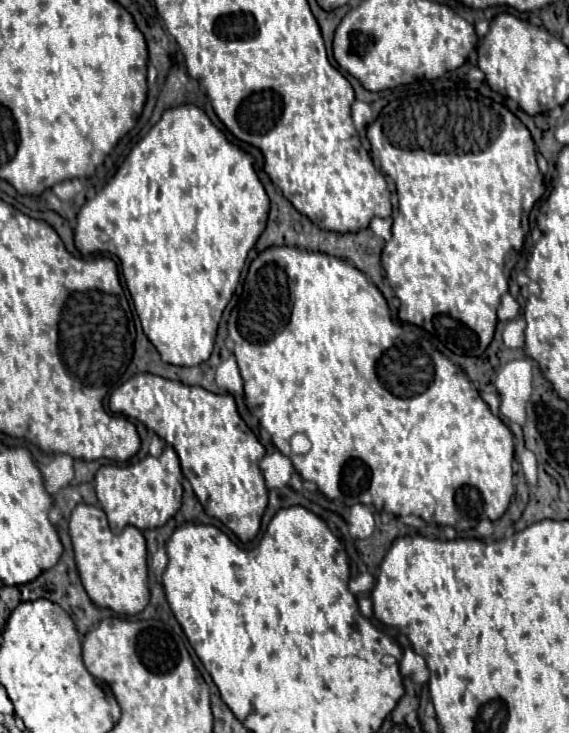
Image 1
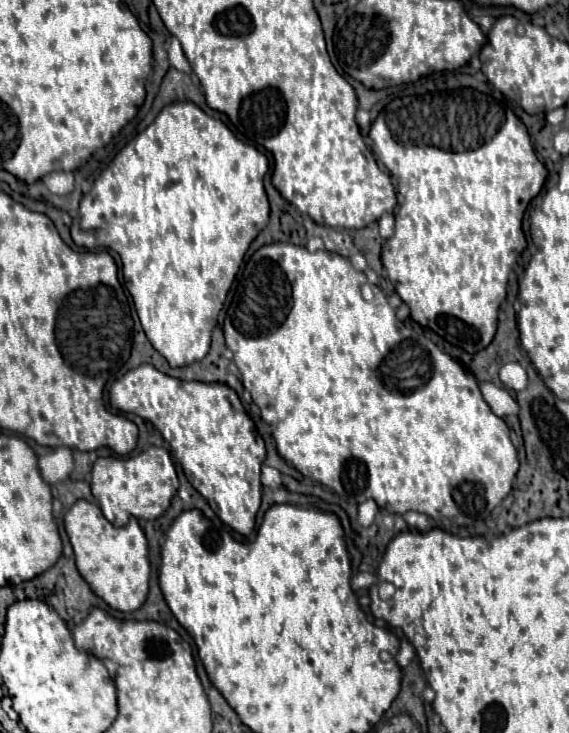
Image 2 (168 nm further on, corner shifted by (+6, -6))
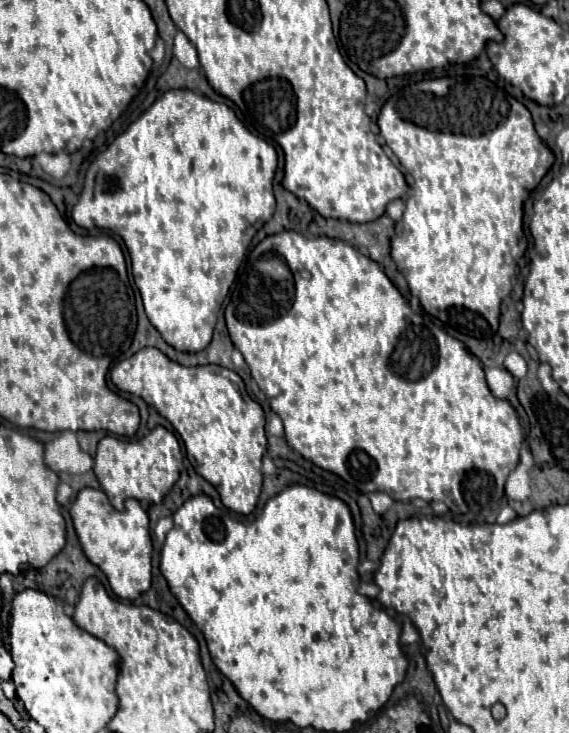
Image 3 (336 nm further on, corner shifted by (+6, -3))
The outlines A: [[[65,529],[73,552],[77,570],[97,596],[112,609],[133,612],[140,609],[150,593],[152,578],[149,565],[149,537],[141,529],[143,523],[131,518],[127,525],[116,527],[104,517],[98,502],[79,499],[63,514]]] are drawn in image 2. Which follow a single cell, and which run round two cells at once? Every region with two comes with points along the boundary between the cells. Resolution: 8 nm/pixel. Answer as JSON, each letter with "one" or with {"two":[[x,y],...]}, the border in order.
{"A":"one"}

